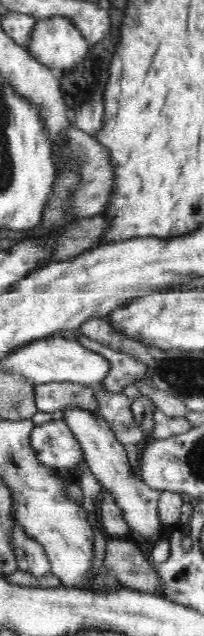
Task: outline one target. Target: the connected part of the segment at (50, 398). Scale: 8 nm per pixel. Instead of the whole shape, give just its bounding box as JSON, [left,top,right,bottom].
[34,383,98,416]

